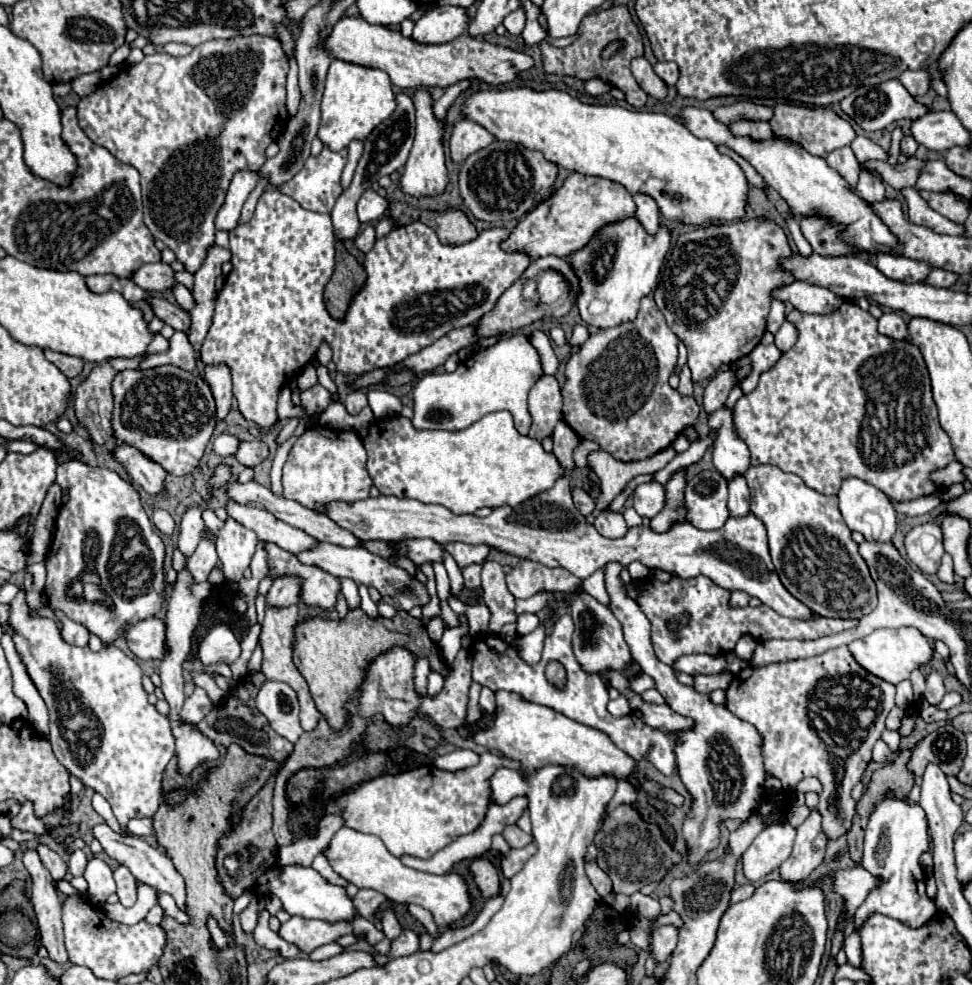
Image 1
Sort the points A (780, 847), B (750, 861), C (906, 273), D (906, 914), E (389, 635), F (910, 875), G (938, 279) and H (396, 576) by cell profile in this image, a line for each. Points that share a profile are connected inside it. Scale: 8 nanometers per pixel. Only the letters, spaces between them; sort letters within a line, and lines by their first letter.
A B
C
D F
E
G
H

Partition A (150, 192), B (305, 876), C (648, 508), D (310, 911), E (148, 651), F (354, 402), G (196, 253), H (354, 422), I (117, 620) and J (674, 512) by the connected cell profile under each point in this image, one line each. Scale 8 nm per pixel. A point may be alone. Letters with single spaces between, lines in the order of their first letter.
A G
B D
C
E
F
H
I
J

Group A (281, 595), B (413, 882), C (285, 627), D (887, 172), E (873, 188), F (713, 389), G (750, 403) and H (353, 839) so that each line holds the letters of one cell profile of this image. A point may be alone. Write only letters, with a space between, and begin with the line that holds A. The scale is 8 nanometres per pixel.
A
B H
C
D
E
F
G

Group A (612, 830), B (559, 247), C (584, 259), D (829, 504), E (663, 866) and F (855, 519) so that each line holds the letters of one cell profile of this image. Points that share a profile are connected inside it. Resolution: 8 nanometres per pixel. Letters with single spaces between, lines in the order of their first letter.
A E
B
C
D
F

